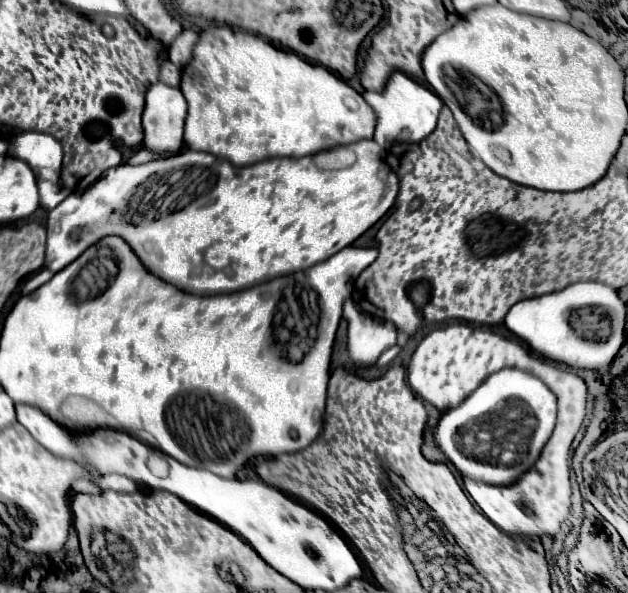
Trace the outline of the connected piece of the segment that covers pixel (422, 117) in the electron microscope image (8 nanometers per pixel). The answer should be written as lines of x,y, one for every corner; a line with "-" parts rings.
395,71
389,77
389,81
387,81
387,85
381,93
365,91
363,97
373,107
375,115
377,115
377,127
375,127
373,139
381,147
387,147
387,143
393,143
403,129
409,131
409,141
413,141
413,143
423,141
427,135
431,135
435,131
439,111
443,107
443,101
431,89
427,89
425,85
417,83
415,79
411,79
411,77
407,77
405,73
399,73
399,71

